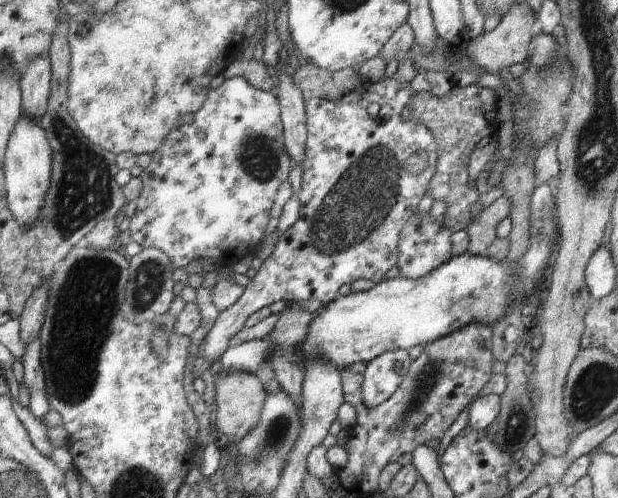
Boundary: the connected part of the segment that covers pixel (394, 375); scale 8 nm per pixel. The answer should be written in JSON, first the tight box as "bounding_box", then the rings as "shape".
{"bounding_box":[360,349,410,408],"shape":[[[403,349],[382,352],[366,363],[360,394],[367,408],[385,402],[404,380],[410,358]]]}

